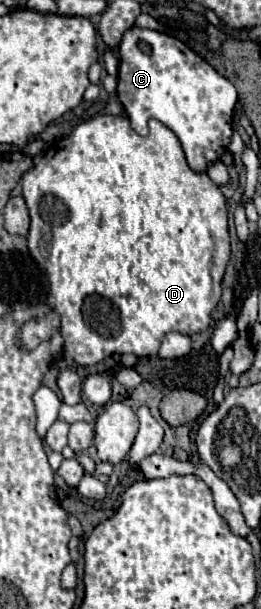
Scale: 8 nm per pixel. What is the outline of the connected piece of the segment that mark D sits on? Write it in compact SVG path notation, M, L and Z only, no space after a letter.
M100 115L82 125L78 125L66 139L54 143L44 157L22 177L22 195L30 211L30 233L28 233L28 249L36 263L46 271L50 281L50 305L62 317L62 339L68 355L78 365L94 365L114 353L134 353L138 357L156 355L160 349L160 341L166 333L178 331L184 335L194 335L198 331L208 329L212 321L212 311L220 299L220 281L224 277L224 269L230 259L230 237L228 237L228 211L226 201L220 187L208 177L194 173L184 157L182 145L178 137L162 123L154 121L150 135L138 135L126 117L116 115Z

